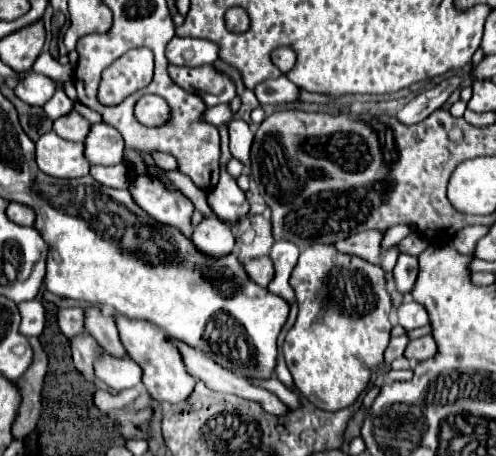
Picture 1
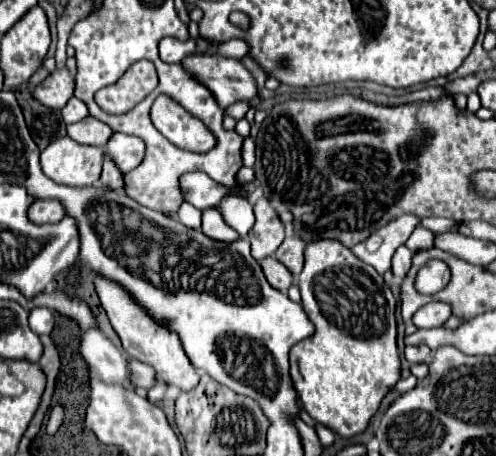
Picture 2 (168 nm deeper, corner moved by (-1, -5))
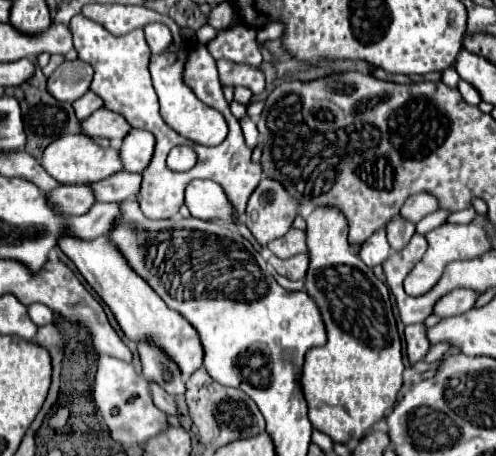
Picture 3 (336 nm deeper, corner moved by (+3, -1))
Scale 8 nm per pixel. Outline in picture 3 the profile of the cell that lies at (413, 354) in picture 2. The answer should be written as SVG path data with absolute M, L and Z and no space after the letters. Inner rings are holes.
M416 323L416 325L408 325L404 329L404 339L406 339L406 353L408 353L408 359L410 363L416 363L420 359L424 359L424 355L428 353L430 345L428 345L428 339L424 337L424 325L422 323Z

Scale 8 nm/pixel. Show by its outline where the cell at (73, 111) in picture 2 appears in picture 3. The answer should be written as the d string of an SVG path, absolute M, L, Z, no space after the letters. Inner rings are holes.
M88 91L88 93L84 93L80 99L76 99L76 101L72 103L72 107L74 107L76 117L82 121L82 119L86 119L88 115L92 115L96 109L100 109L102 103L100 103L100 97L98 97L98 95L94 95L92 91Z

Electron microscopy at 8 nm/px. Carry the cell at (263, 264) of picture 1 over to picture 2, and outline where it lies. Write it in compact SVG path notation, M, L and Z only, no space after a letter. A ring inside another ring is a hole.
M274 257L262 259L260 265L262 265L262 269L264 269L264 275L266 275L268 283L270 283L274 289L278 289L278 291L288 293L290 285L294 283L294 277L290 275L290 271L288 271L278 259L274 259Z

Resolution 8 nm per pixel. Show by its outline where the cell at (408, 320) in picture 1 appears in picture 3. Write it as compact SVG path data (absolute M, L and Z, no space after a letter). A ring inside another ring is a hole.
M456 289L456 291L450 291L444 297L440 297L436 301L432 313L438 317L454 317L454 315L460 315L460 313L466 313L468 309L472 309L474 301L476 301L474 291Z

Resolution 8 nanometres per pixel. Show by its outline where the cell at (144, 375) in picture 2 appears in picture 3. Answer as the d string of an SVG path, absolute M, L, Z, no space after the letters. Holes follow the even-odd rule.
M148 381L150 385L150 395L152 395L152 401L158 409L162 409L164 413L170 413L170 415L176 415L176 403L174 403L174 397L168 395L162 387L158 387L158 383L154 381Z

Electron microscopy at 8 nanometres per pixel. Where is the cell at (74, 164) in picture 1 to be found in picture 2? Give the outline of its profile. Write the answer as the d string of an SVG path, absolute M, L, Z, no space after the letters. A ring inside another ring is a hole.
M62 137L42 151L40 165L44 175L54 183L88 187L100 179L102 157L102 147L80 145L70 137Z

